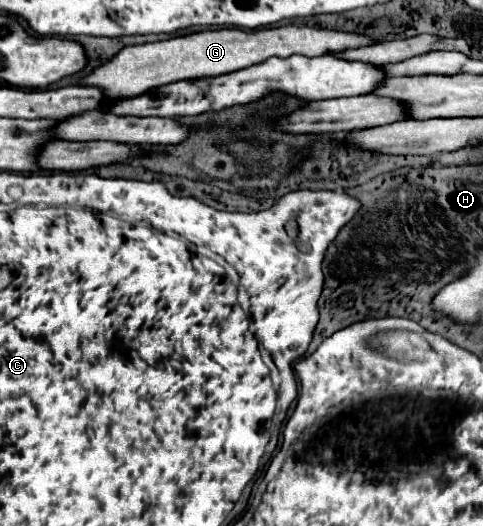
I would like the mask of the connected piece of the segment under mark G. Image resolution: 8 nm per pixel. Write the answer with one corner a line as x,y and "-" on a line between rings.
283,25
283,27
257,29
257,31
241,31
241,29
201,31
201,33
191,33
191,35
183,35
183,37
175,37
167,41
125,47
111,61
107,61
99,69
95,69
89,77
85,77
81,85
101,87
107,99
137,97
149,89
155,89
167,83
245,69
245,67
263,63
265,59
273,55
289,57
297,53
305,57
319,57
329,51
345,51
345,49
355,49
355,47
371,45
371,43
375,41
357,33
327,31
327,29
297,27
297,25

